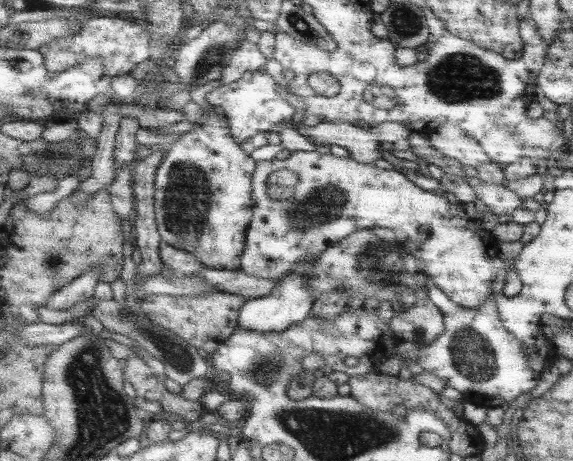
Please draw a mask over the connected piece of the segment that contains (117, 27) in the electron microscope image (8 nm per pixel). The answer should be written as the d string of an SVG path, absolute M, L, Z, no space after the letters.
M92 16L88 22L84 22L80 34L68 36L68 38L56 38L40 48L42 56L46 58L46 68L52 76L66 72L68 68L78 68L90 58L100 58L106 66L108 78L126 76L144 60L150 60L150 44L152 36L146 32L144 24L128 22L120 16Z

